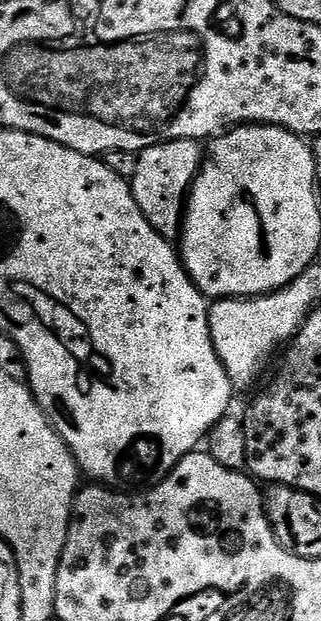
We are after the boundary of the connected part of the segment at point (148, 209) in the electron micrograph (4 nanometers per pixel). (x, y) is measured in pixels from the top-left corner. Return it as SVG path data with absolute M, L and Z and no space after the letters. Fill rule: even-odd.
M169 140L156 146L148 146L138 153L136 174L128 181L130 193L140 206L140 214L148 218L152 230L156 230L171 242L179 239L182 231L182 218L190 188L202 168L204 148L197 140Z

